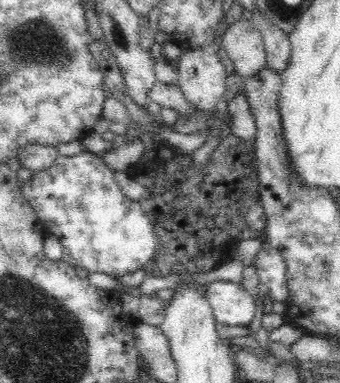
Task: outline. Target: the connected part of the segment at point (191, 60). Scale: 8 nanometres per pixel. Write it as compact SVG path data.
M185 47L179 57L173 62L177 70L177 86L183 91L184 97L197 109L197 111L216 111L216 105L223 99L226 91L226 77L228 73L220 56L213 48Z

